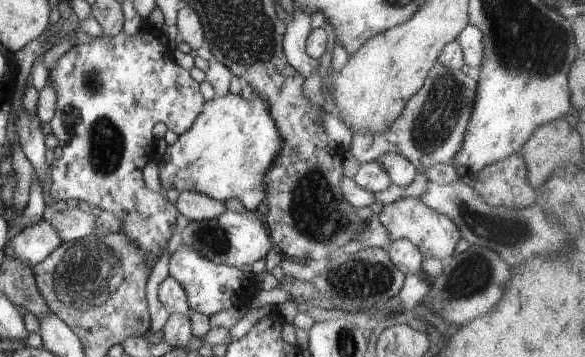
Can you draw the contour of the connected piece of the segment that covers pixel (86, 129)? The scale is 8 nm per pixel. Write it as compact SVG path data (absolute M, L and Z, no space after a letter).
M146 26L143 32L139 32L139 34L133 36L126 36L122 31L112 37L103 34L103 38L96 37L91 44L87 45L78 45L77 42L75 42L69 51L56 60L53 70L49 72L51 74L52 85L57 93L57 100L56 113L48 123L51 134L55 135L60 142L59 146L62 152L61 157L55 159L52 164L50 164L51 198L55 201L66 201L69 200L69 198L85 200L87 204L90 204L91 208L97 207L102 211L114 214L121 221L121 228L117 233L125 235L135 247L143 251L142 255L146 263L151 267L154 266L155 262L159 259L161 254L163 254L165 245L169 242L171 236L175 234L175 230L177 229L175 221L179 214L177 207L171 204L167 197L163 197L160 193L148 189L145 187L145 182L143 181L142 170L148 162L154 160L153 158L156 154L154 151L156 140L152 133L153 127L157 123L163 123L166 124L169 130L175 132L175 134L183 134L189 130L189 127L193 124L193 121L197 118L197 115L201 112L203 105L206 103L199 91L199 83L189 75L188 70L183 69L175 63L173 52L162 45L159 34L160 30L151 32Z

